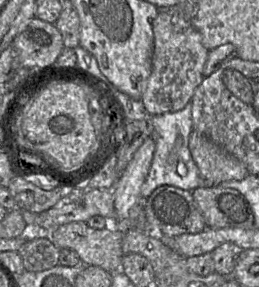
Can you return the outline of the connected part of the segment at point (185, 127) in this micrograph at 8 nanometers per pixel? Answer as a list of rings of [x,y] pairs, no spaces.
[[[191,101],[181,110],[152,116],[155,151],[148,175],[141,187],[141,195],[148,198],[159,186],[170,185],[192,192],[198,187],[214,187],[205,182],[191,157],[188,143],[193,131]]]

